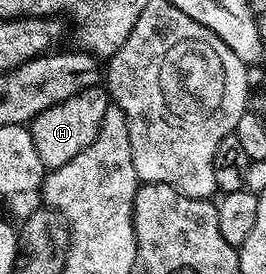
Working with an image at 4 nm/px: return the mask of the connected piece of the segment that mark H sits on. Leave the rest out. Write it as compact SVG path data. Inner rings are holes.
M95 84L71 95L69 99L55 103L55 107L47 107L28 122L31 143L35 143L35 152L45 164L46 170L58 169L71 163L71 159L75 159L83 147L91 147L91 143L95 143L95 135L99 135L103 115L107 115L110 103L108 92L100 84Z

